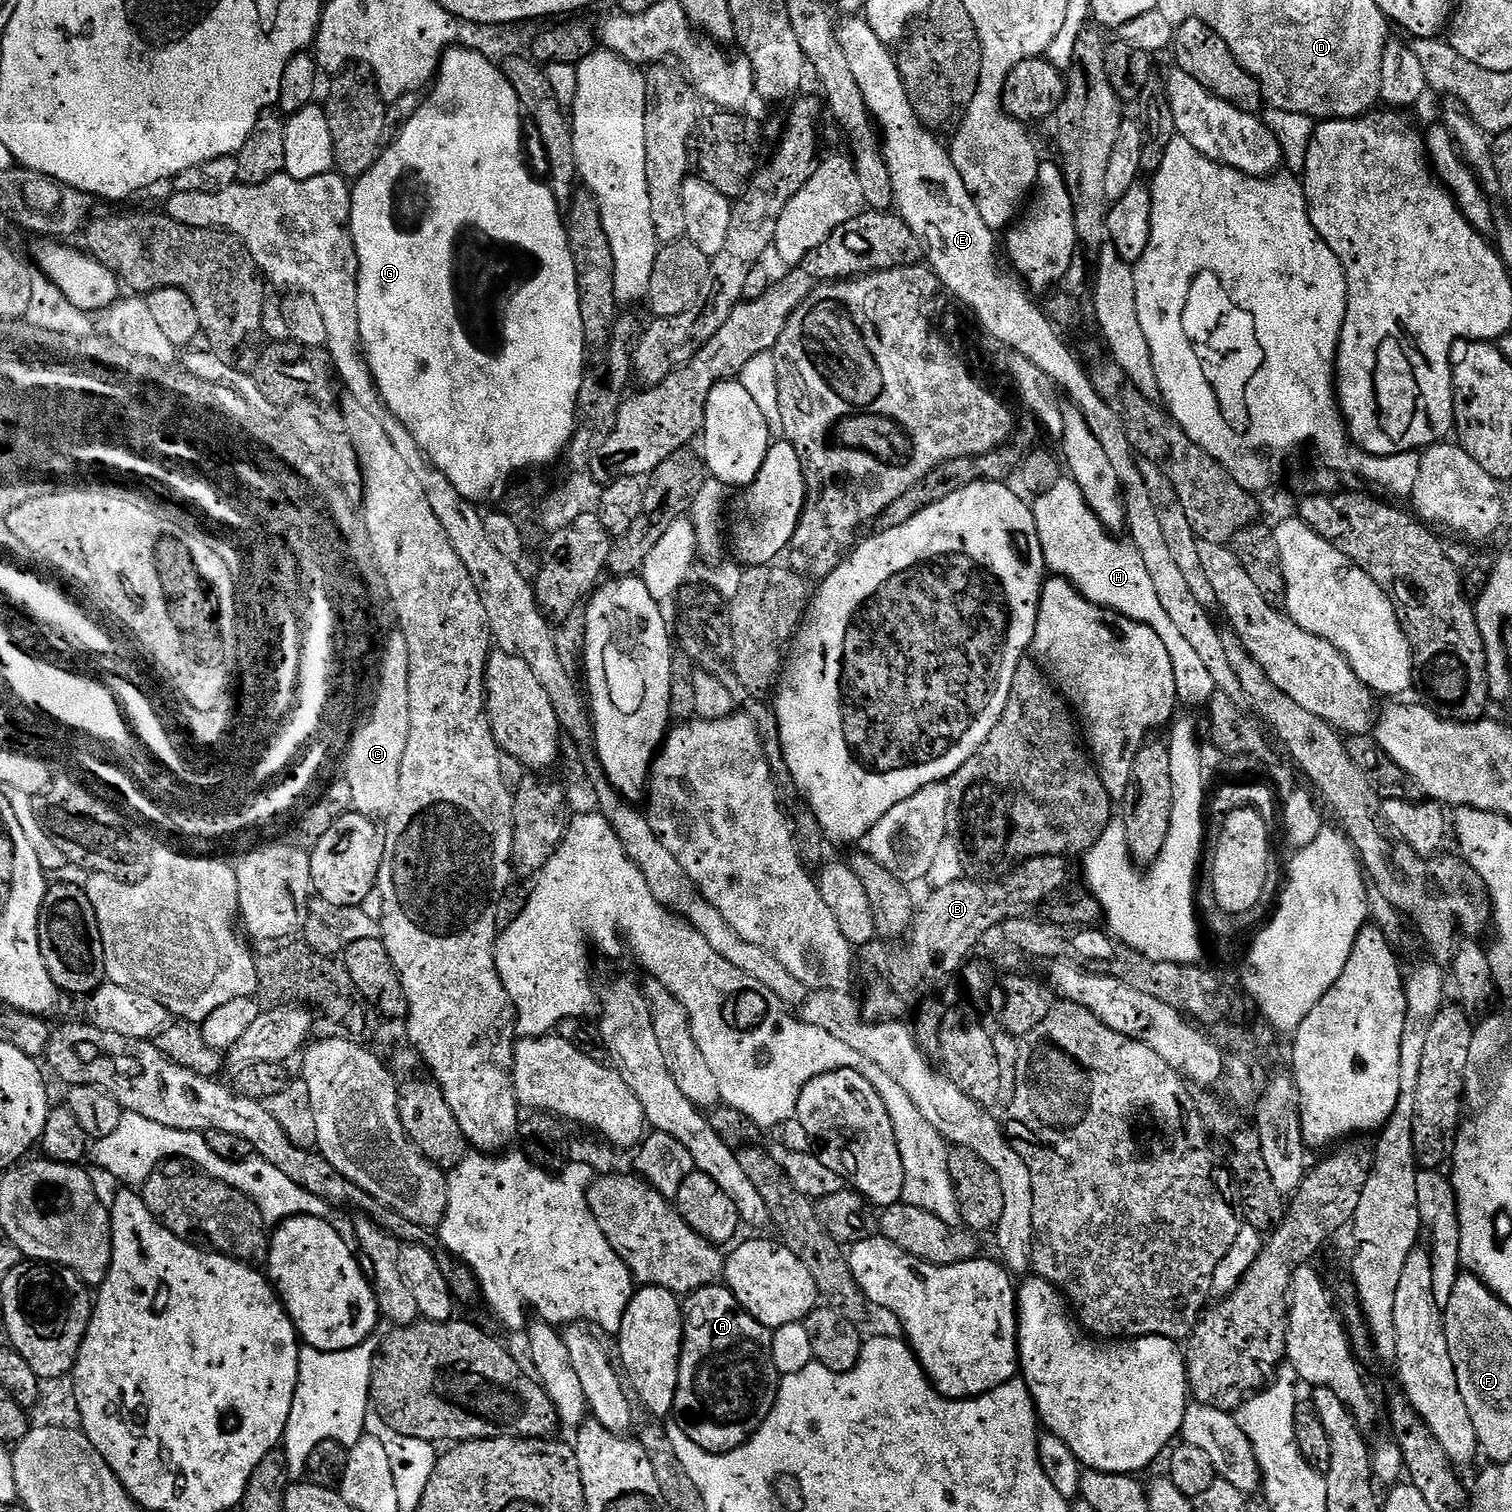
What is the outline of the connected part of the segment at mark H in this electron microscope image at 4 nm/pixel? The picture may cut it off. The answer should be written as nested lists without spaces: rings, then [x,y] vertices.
[[[1061,478],[1050,490],[1036,496],[1030,507],[1038,526],[1045,569],[1053,577],[1070,581],[1090,602],[1150,626],[1150,630],[1166,642],[1166,654],[1170,654],[1174,666],[1177,701],[1188,708],[1203,709],[1208,705],[1218,691],[1214,678],[1210,678],[1210,670],[1206,670],[1202,658],[1198,658],[1198,650],[1192,649],[1190,642],[1182,638],[1178,626],[1166,615],[1136,547],[1127,539],[1116,540],[1120,538],[1102,526],[1086,498],[1082,498],[1082,490],[1078,490],[1070,478]]]

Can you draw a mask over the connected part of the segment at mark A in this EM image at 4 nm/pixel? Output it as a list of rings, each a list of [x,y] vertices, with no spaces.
[[[719,1283],[707,1284],[705,1288],[687,1293],[682,1311],[684,1341],[680,1347],[678,1386],[672,1407],[675,1427],[680,1429],[681,1437],[700,1448],[701,1453],[732,1452],[760,1429],[776,1401],[780,1376],[772,1361],[772,1332],[737,1302],[727,1286]]]

